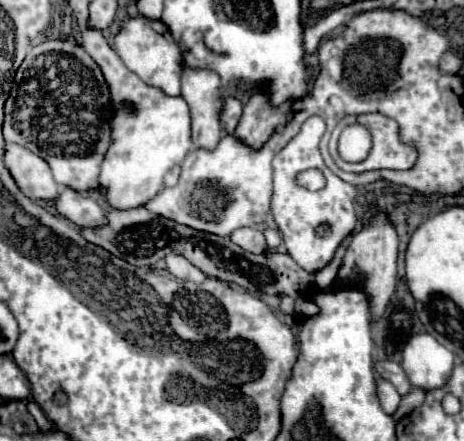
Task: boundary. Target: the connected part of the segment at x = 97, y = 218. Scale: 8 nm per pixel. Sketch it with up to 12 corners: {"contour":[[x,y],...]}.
{"contour":[[63,188],[55,200],[61,216],[77,226],[105,224],[101,202]]}

